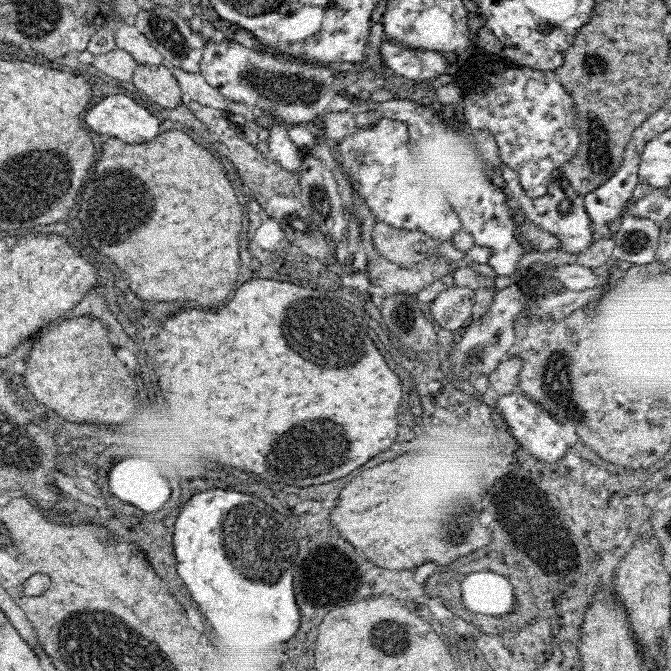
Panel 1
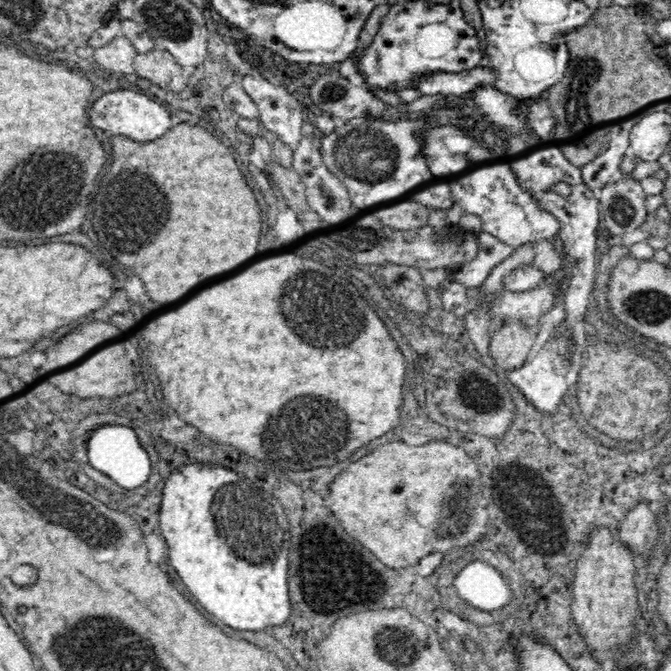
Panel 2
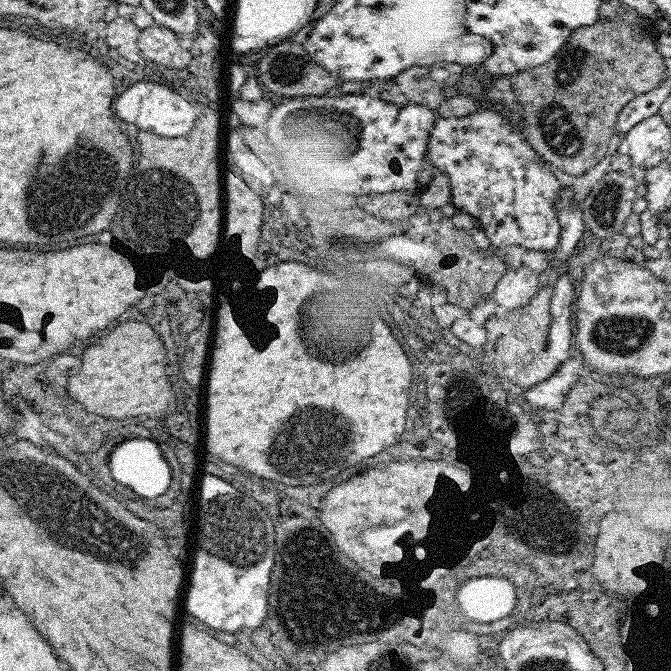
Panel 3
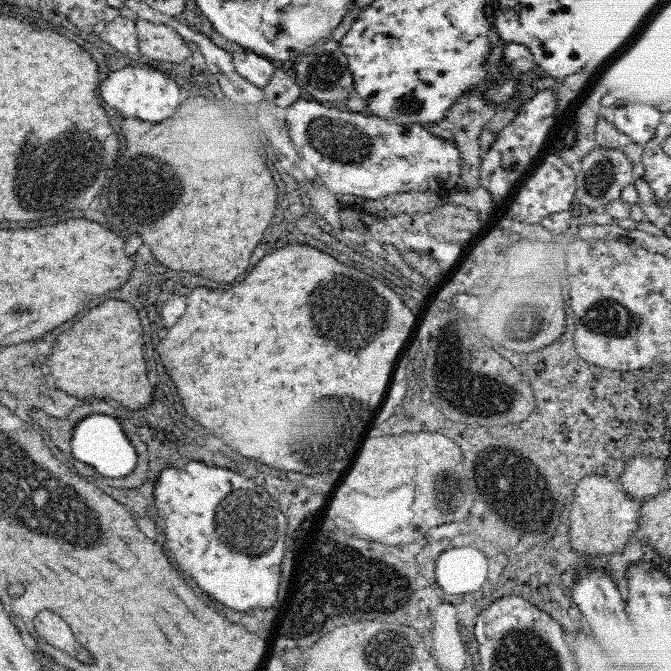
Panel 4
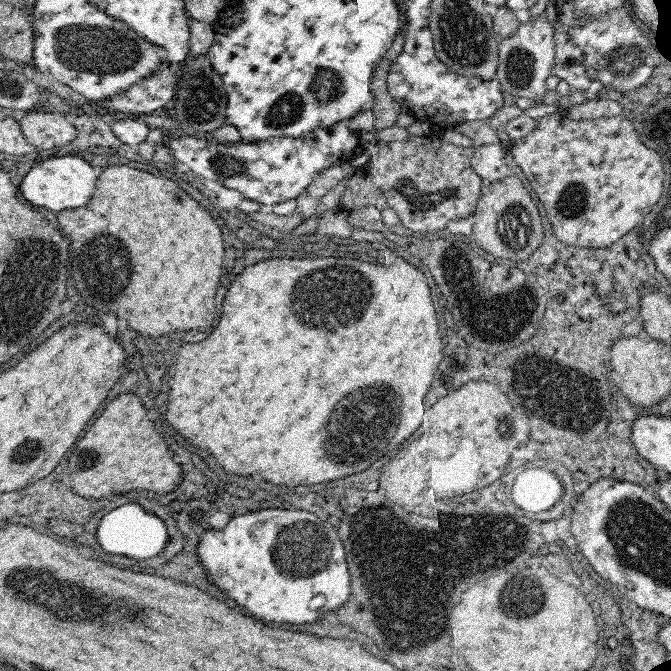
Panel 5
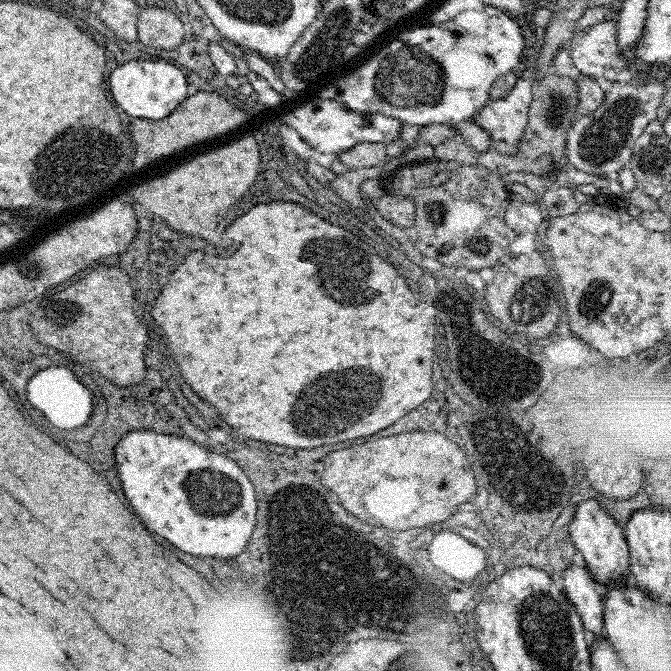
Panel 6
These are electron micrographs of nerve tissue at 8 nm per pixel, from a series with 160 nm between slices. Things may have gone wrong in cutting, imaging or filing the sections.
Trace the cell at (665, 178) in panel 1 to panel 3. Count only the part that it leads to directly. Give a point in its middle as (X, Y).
(650, 144)

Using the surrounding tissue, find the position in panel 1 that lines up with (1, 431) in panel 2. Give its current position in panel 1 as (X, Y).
(5, 453)

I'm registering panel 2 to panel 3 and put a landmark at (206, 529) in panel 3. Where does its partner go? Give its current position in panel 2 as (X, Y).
(212, 511)

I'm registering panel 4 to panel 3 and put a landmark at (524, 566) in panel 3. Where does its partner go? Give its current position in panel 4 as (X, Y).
(506, 552)

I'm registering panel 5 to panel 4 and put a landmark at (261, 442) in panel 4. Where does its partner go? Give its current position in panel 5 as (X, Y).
(298, 471)

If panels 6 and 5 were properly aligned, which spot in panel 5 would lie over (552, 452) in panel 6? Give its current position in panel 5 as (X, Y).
(571, 354)

